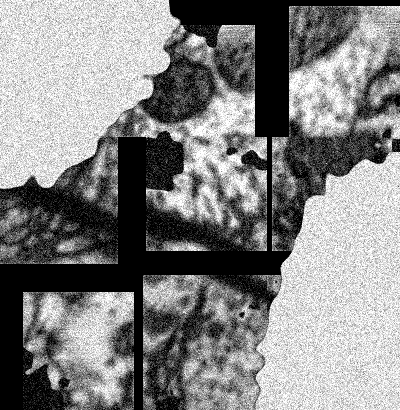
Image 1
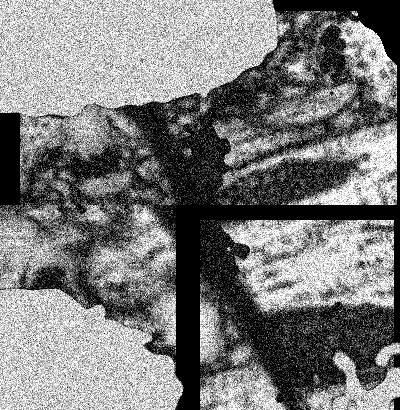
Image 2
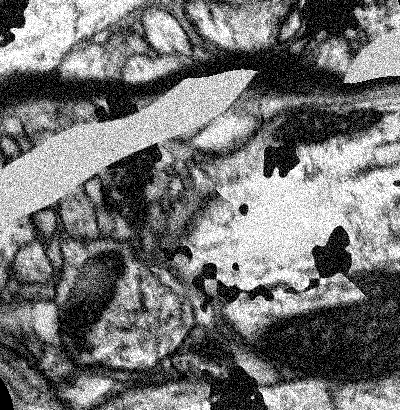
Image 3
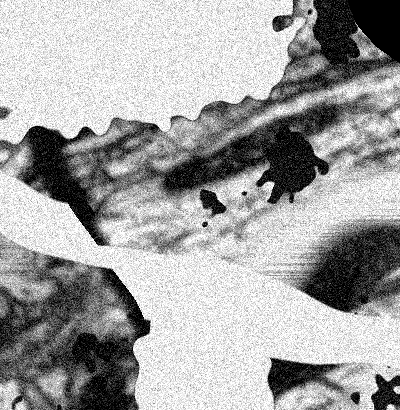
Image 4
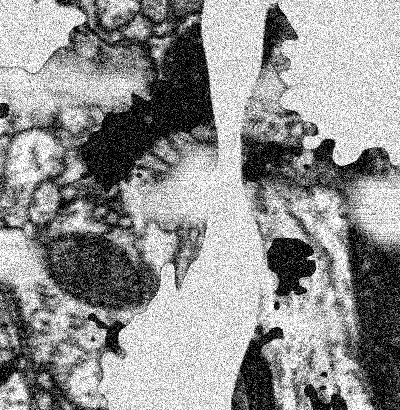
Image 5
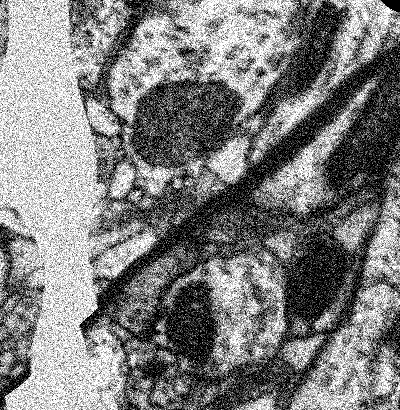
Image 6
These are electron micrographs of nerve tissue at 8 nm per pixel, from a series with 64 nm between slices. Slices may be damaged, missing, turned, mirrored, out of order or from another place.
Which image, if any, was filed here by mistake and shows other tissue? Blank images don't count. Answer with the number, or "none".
1

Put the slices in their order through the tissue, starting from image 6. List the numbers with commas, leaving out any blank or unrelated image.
6, 5, 3, 2, 4

